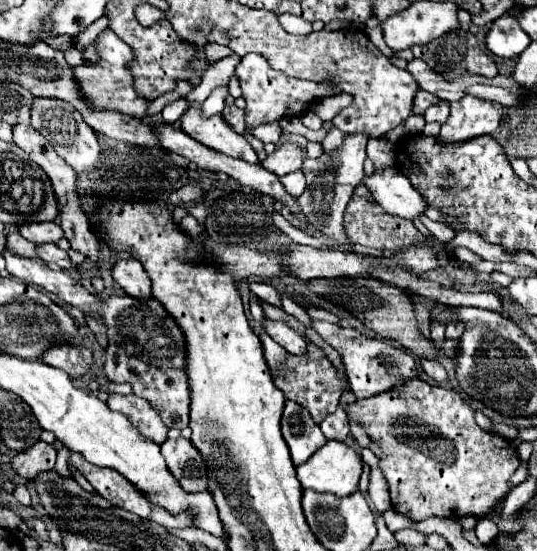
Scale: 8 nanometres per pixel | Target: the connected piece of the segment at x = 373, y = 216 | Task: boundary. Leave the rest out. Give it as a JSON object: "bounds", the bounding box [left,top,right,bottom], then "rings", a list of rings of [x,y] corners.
{"bounds":[345,184,423,248],"rings":[[[365,184],[357,186],[353,192],[347,210],[345,210],[345,232],[353,240],[353,244],[369,246],[369,248],[401,248],[401,246],[411,246],[411,242],[421,242],[423,234],[413,226],[411,220],[401,220],[399,216],[385,214],[383,208],[371,198],[369,188]]]}

